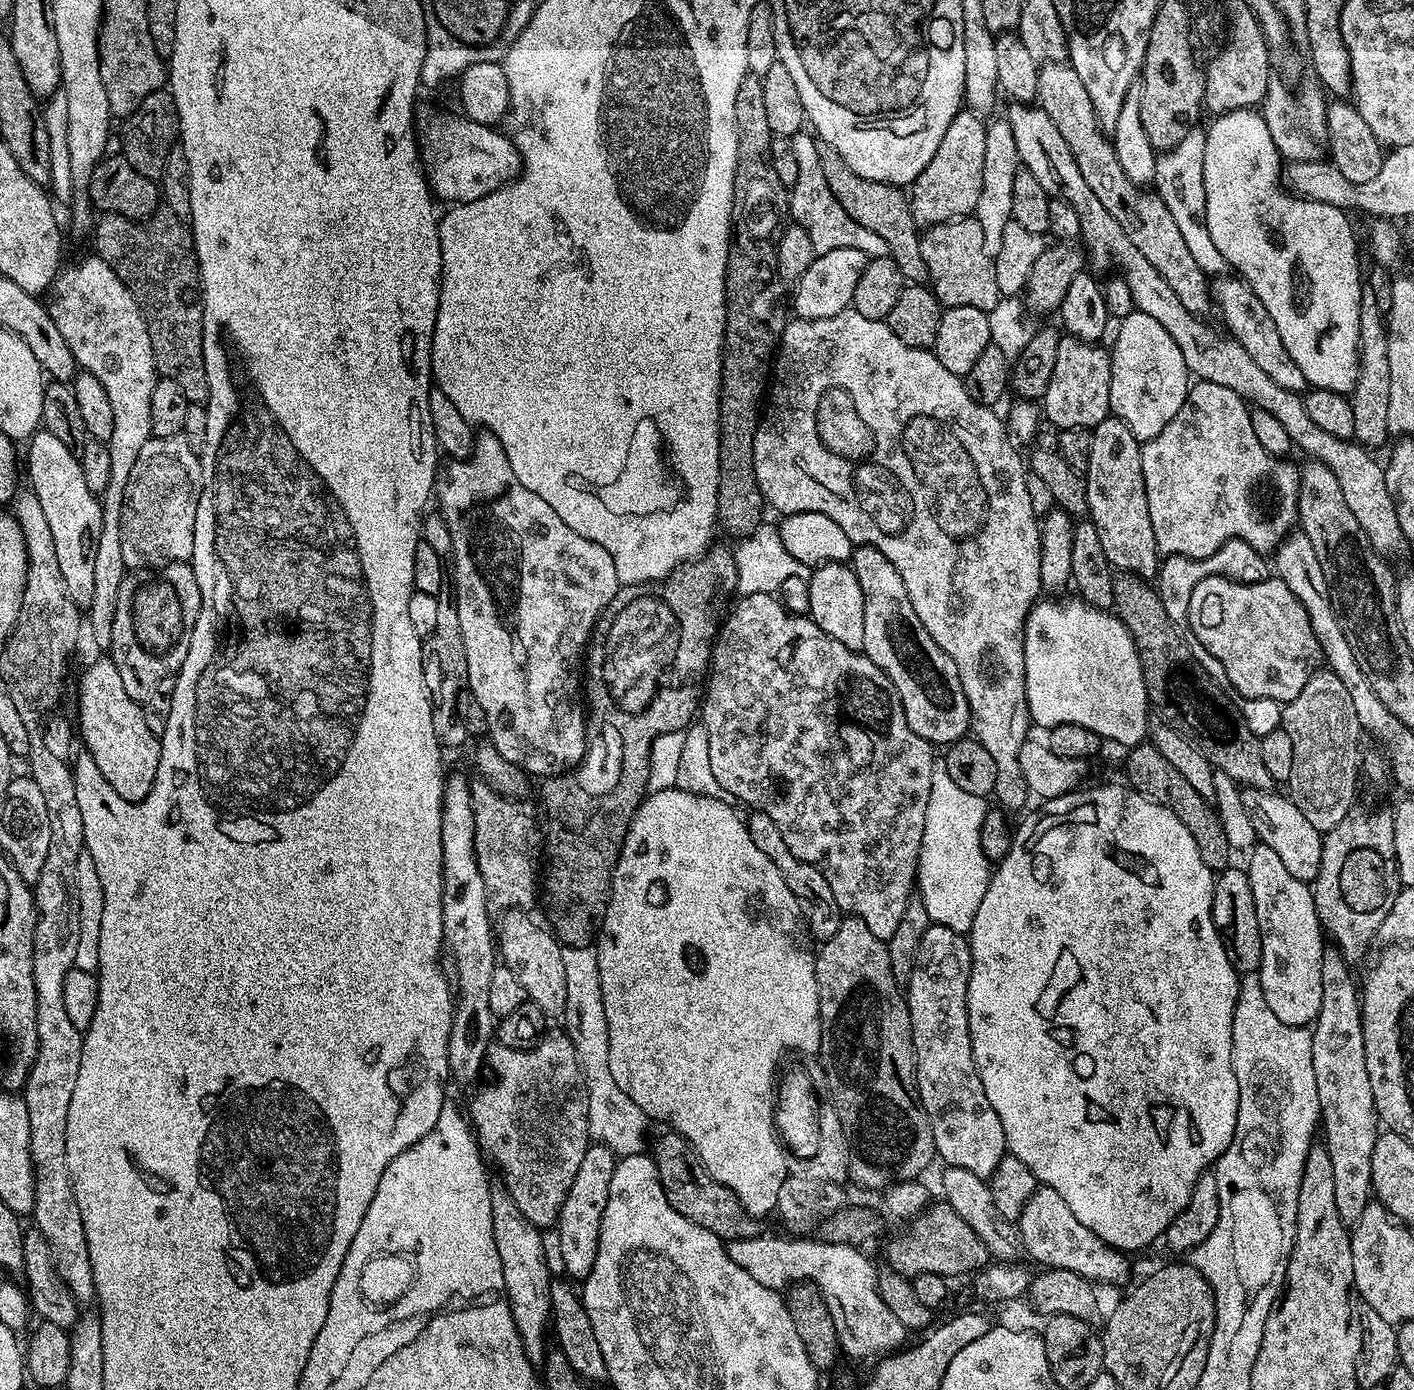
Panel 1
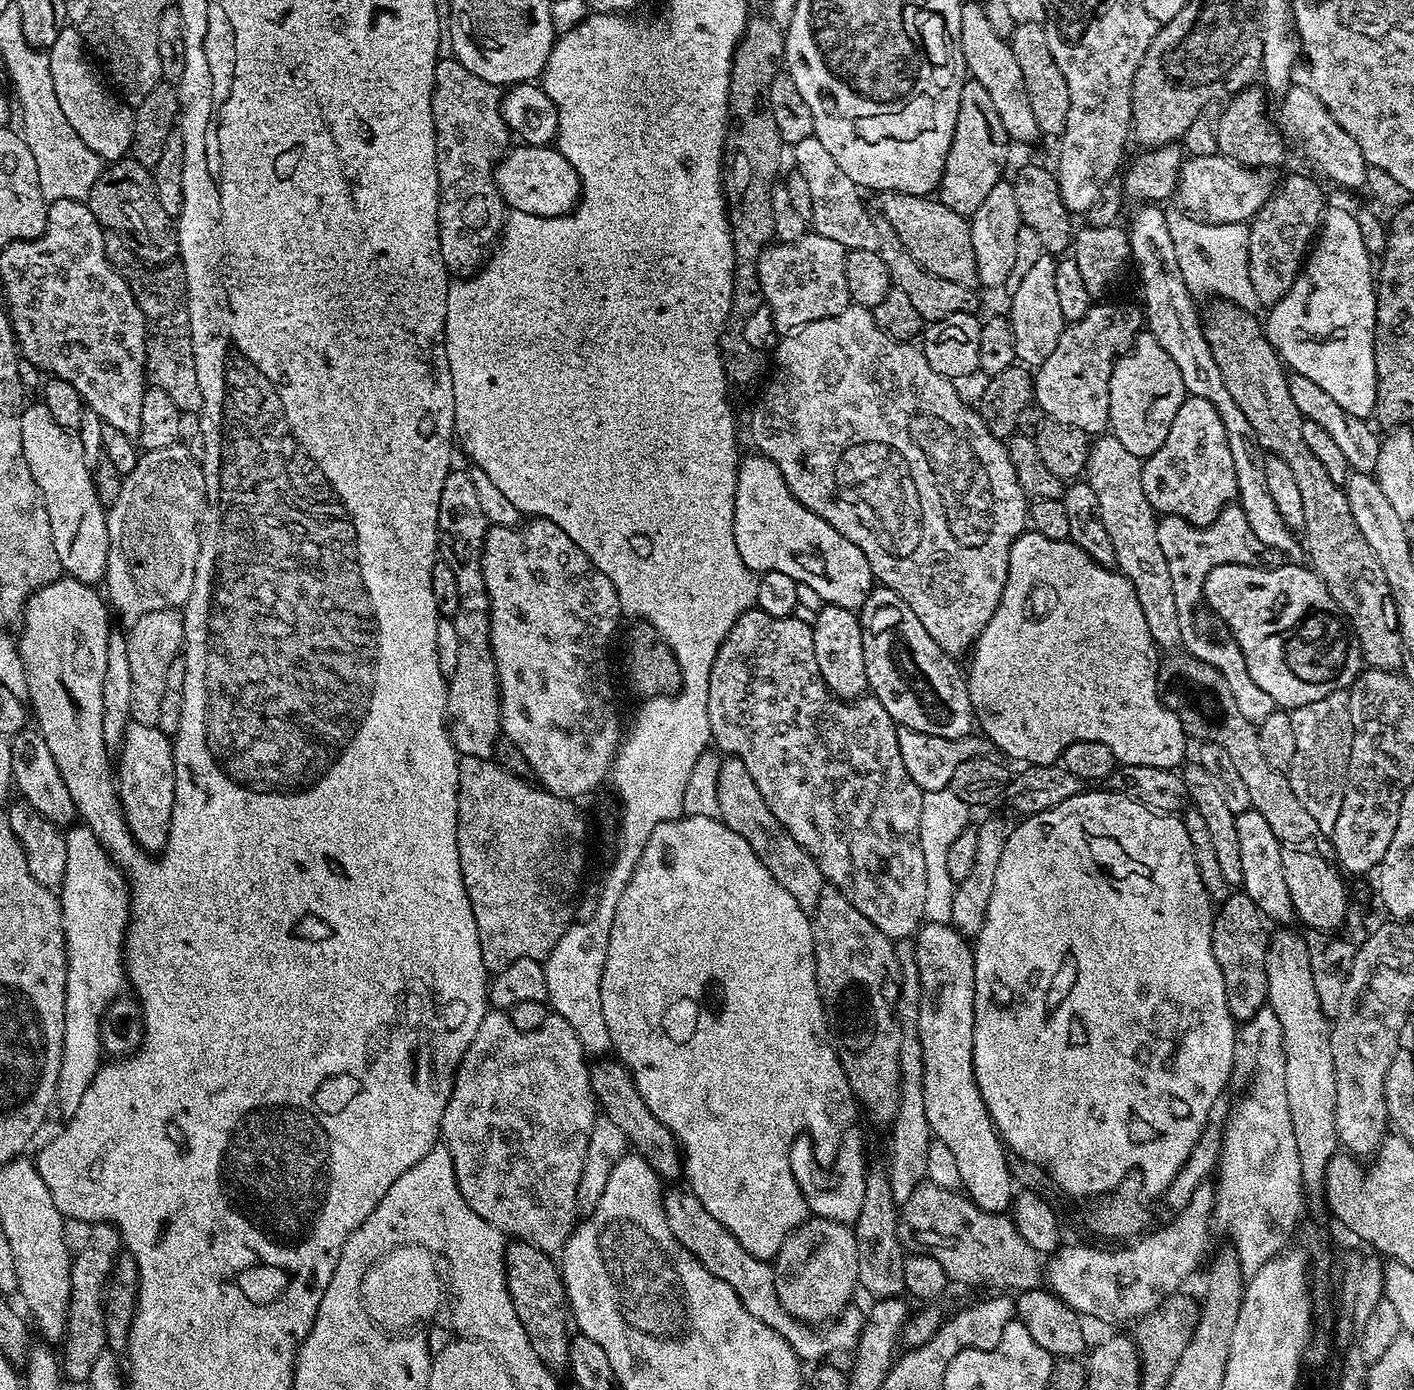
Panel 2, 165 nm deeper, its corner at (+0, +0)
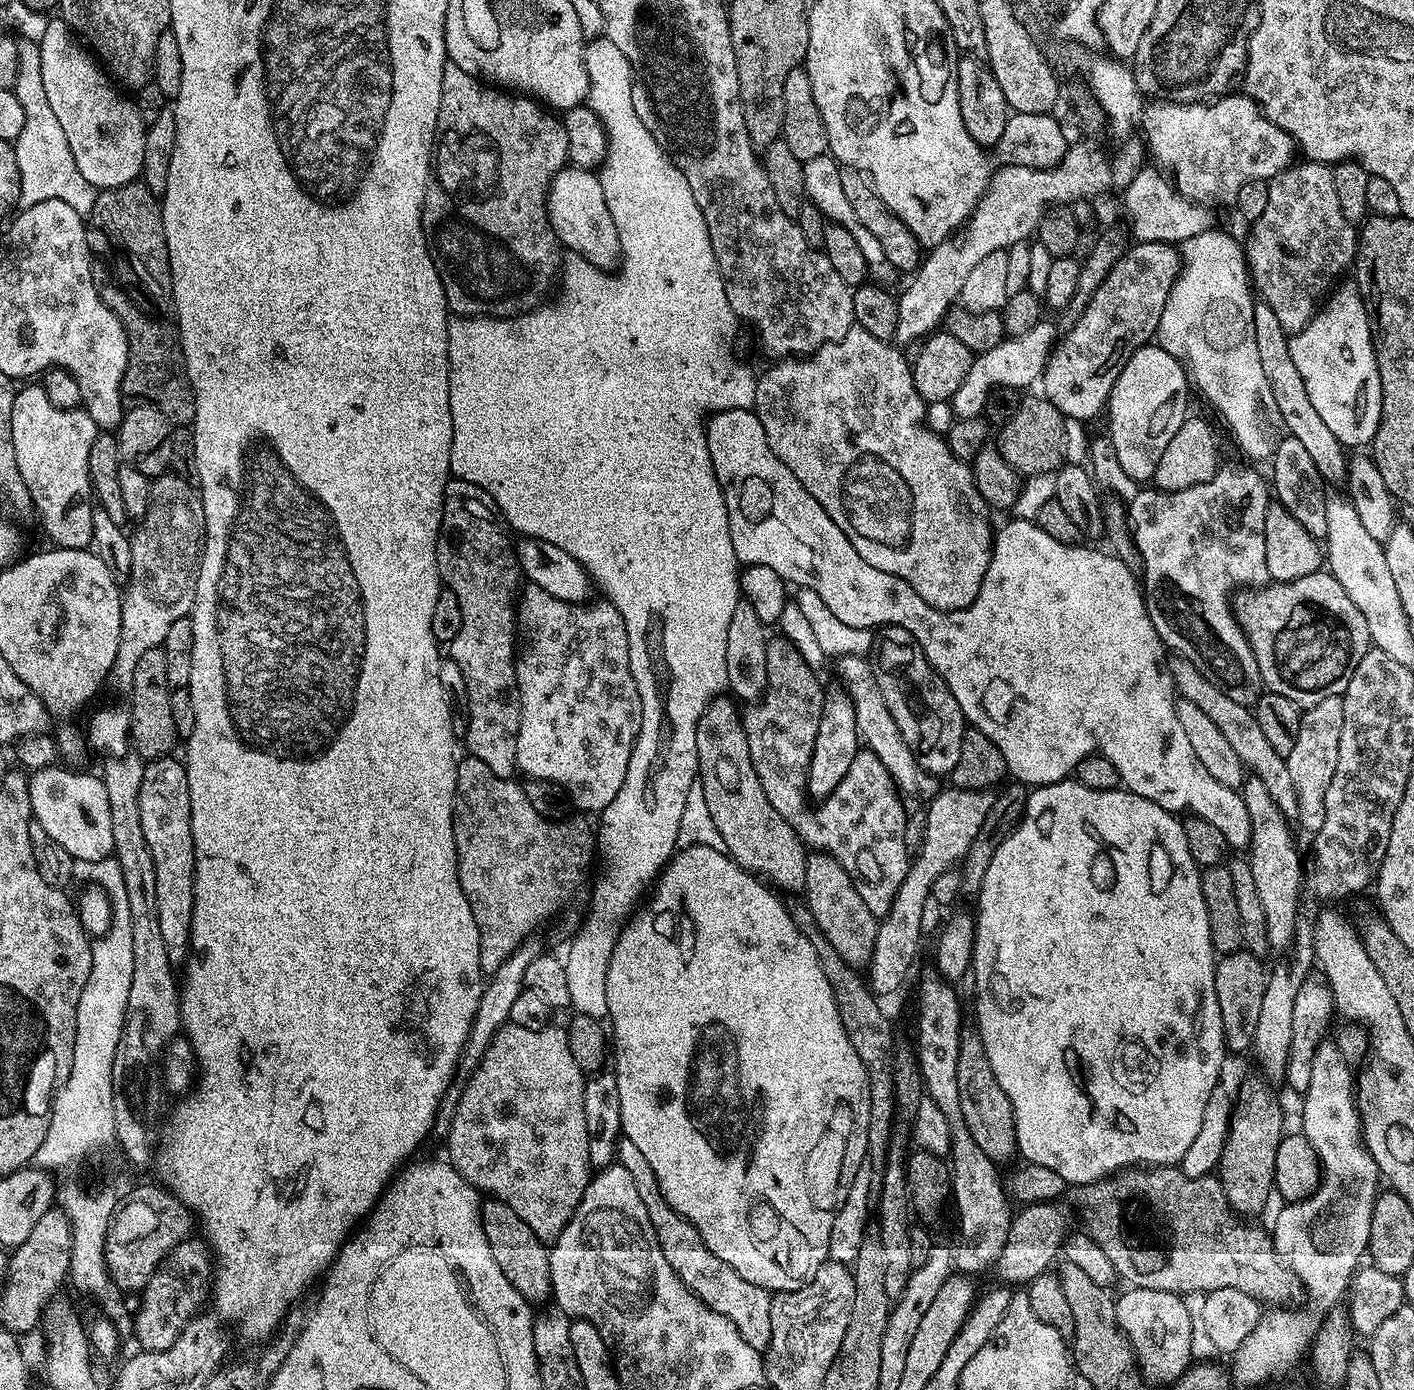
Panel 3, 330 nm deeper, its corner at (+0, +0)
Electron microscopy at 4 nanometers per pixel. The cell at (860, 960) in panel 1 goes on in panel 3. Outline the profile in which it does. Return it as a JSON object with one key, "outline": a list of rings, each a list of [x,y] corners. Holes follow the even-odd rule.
{"outline":[[[808,852],[806,862],[806,882],[802,889],[803,899],[808,905],[810,914],[830,946],[851,966],[867,965],[874,950],[878,918],[870,914],[862,894],[853,886],[852,879],[846,870],[829,852]]]}

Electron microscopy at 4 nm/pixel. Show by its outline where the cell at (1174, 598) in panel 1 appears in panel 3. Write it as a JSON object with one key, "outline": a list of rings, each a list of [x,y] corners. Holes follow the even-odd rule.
{"outline":[[[1221,467],[1214,478],[1186,490],[1164,492],[1155,486],[1141,487],[1136,497],[1126,504],[1132,541],[1142,561],[1144,605],[1160,641],[1165,649],[1194,662],[1194,666],[1198,666],[1226,698],[1249,706],[1260,699],[1262,681],[1251,642],[1233,615],[1230,597],[1237,590],[1255,589],[1269,583],[1266,570],[1266,510],[1269,503],[1270,488],[1265,477],[1263,480],[1252,468]]]}

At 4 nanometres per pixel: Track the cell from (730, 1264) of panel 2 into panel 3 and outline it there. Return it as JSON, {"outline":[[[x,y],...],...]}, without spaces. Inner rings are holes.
{"outline":[[[621,1139],[616,1146],[616,1156],[618,1163],[626,1166],[626,1170],[630,1172],[630,1178],[634,1180],[638,1198],[642,1198],[642,1206],[646,1206],[646,1214],[652,1223],[656,1241],[666,1262],[670,1262],[670,1270],[674,1270],[674,1274],[682,1283],[703,1304],[710,1306],[710,1310],[725,1316],[750,1346],[754,1346],[757,1350],[767,1349],[768,1339],[770,1339],[770,1306],[772,1305],[770,1293],[762,1286],[754,1286],[754,1282],[746,1282],[746,1278],[730,1270],[730,1266],[726,1266],[722,1258],[710,1254],[698,1230],[690,1221],[679,1216],[666,1202],[654,1178],[654,1172],[650,1170],[650,1164],[646,1162],[646,1158],[642,1158],[642,1153],[638,1151],[638,1146],[634,1146],[634,1142]]]}

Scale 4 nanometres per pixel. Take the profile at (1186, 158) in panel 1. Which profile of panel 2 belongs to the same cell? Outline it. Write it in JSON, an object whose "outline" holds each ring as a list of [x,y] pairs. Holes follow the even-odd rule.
{"outline":[[[1187,211],[1167,213],[1170,238],[1174,241],[1174,254],[1182,266],[1182,278],[1193,294],[1205,288],[1217,292],[1219,299],[1248,310],[1256,304],[1254,286],[1250,286],[1248,269],[1248,224],[1217,224],[1197,218]]]}

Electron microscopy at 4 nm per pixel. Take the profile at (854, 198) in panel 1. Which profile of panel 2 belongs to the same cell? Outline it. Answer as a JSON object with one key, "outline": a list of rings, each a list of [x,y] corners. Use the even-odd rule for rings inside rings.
{"outline":[[[883,218],[877,219],[876,229],[878,230],[878,252],[882,262],[886,262],[886,270],[890,270],[892,287],[904,291],[910,297],[910,302],[913,303],[924,321],[931,322],[950,318],[950,314],[959,312],[975,313],[977,311],[976,296],[969,285],[950,282],[946,278],[938,278],[934,274],[930,274],[930,270],[923,268],[910,255],[910,250],[906,250],[906,246],[902,246],[902,242],[899,240],[898,234],[894,234],[894,226],[890,226],[890,222],[886,222]]]}

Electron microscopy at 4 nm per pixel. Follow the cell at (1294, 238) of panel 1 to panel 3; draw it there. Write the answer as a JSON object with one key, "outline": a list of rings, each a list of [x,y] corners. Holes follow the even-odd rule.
{"outline":[[[1344,284],[1338,288],[1321,303],[1312,316],[1312,321],[1289,339],[1288,349],[1290,358],[1294,358],[1298,374],[1302,374],[1302,382],[1306,382],[1306,394],[1310,394],[1314,410],[1318,410],[1318,418],[1326,422],[1330,434],[1334,434],[1334,438],[1338,438],[1345,446],[1351,444],[1368,446],[1376,437],[1382,414],[1382,382],[1376,361],[1374,324],[1370,319],[1369,305],[1365,297],[1364,300],[1360,297],[1359,290],[1352,284]]]}

